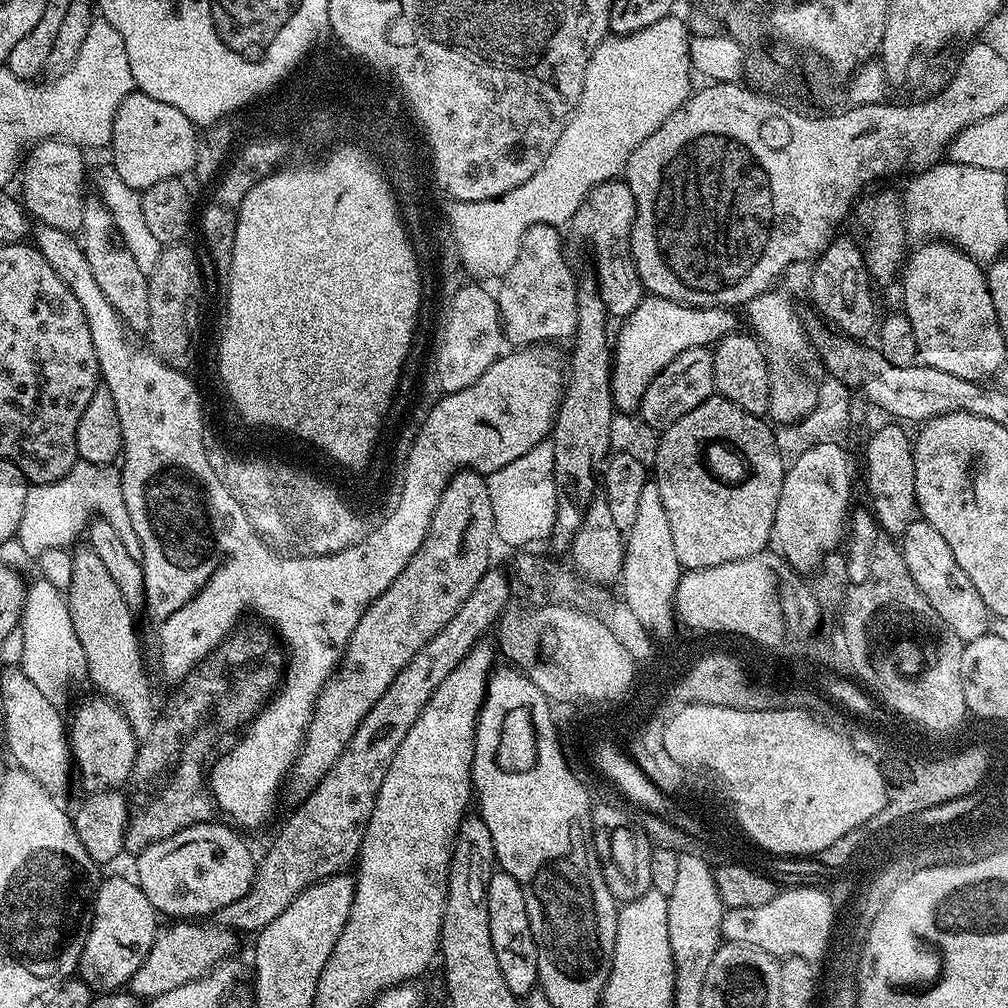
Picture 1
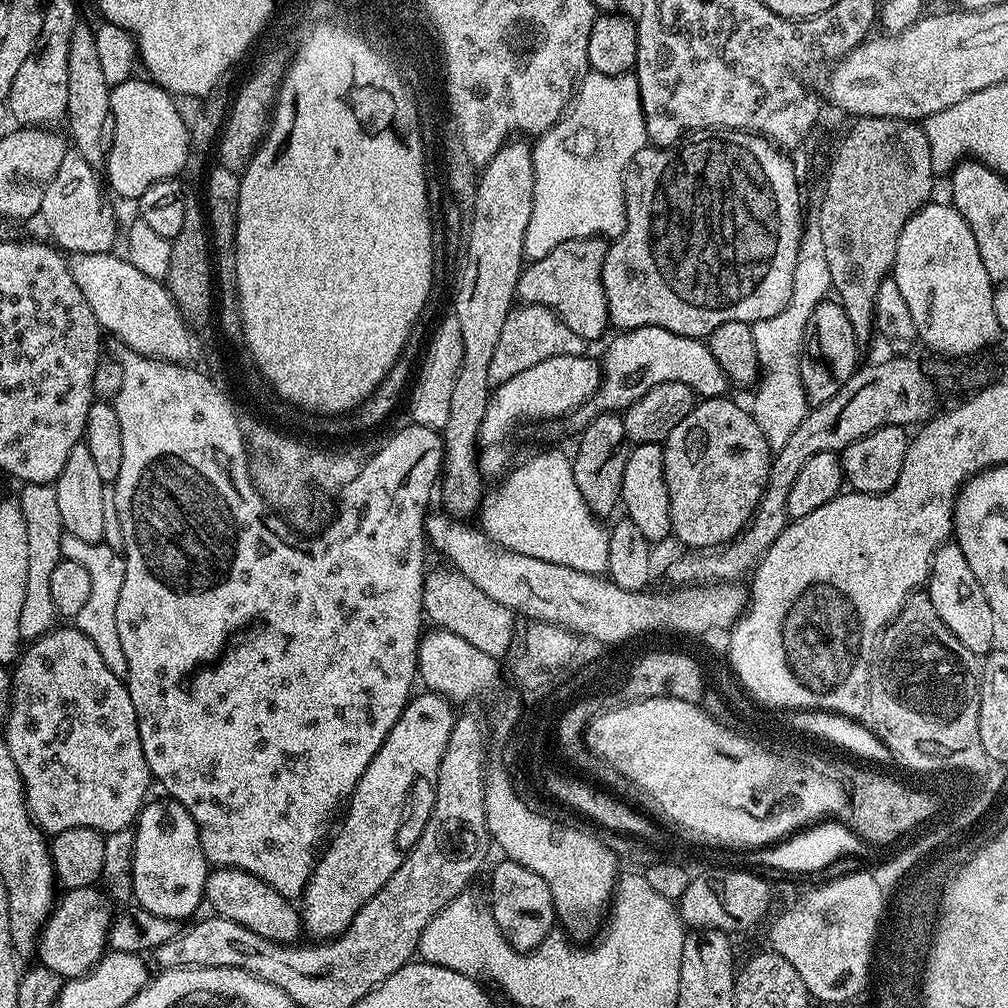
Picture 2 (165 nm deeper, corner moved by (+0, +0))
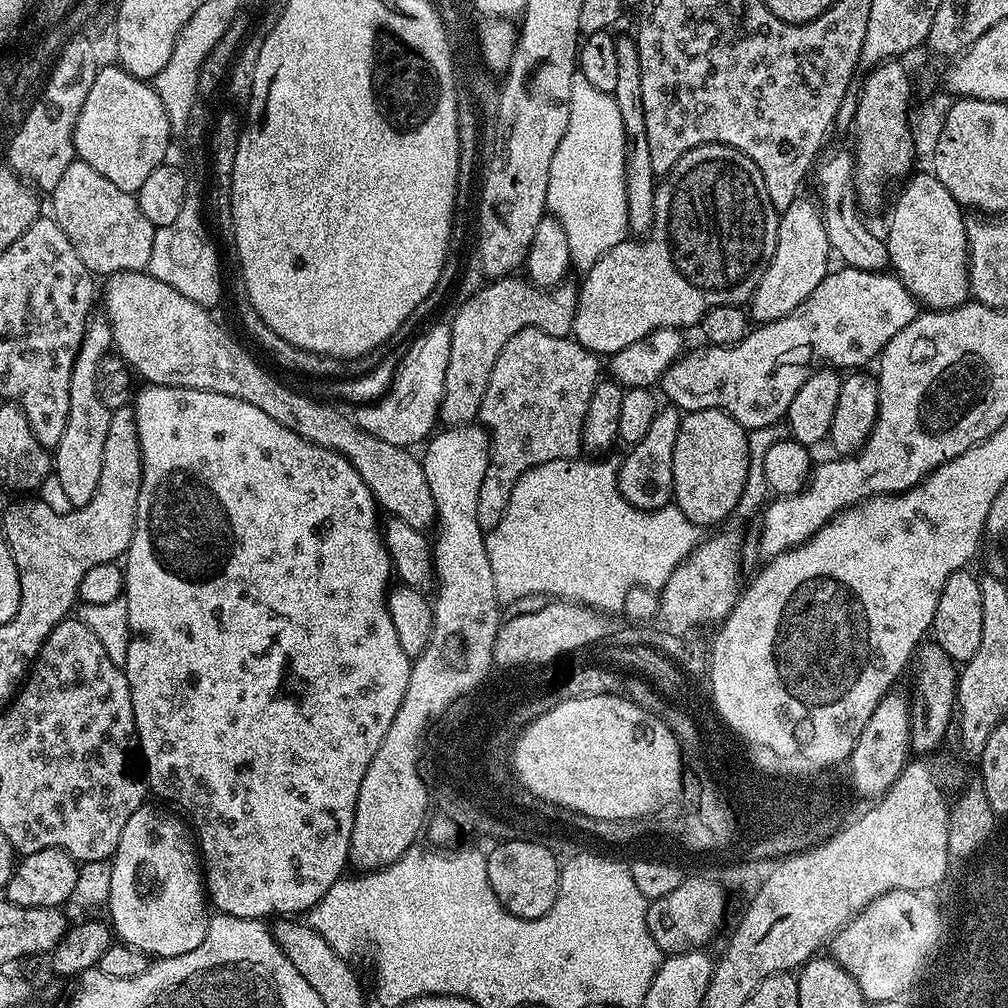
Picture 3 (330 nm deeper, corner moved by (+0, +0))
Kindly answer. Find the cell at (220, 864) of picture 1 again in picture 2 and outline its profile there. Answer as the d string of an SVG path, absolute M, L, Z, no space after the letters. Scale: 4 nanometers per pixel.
M217 867L209 871L206 885L207 903L212 903L211 911L217 916L238 922L246 926L246 930L254 930L254 934L262 934L262 938L277 940L279 944L296 944L302 936L302 921L297 905L289 897L278 894L274 886L259 880L254 874L243 872L237 868Z

